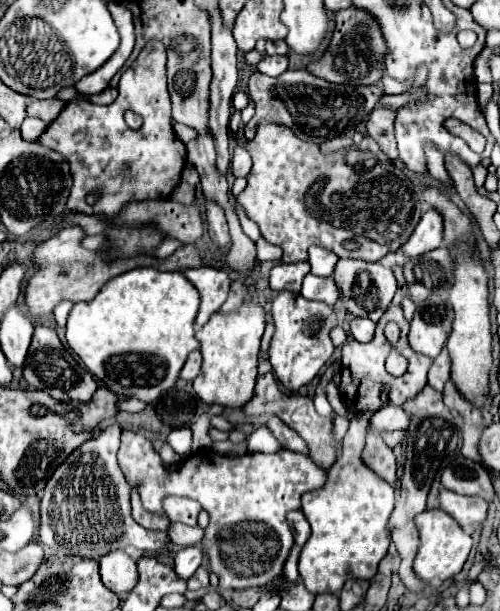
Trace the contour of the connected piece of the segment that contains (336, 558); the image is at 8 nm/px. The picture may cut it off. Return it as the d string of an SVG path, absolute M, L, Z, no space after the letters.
M355 417L343 439L335 465L327 471L325 487L303 493L303 513L311 525L311 537L301 549L299 575L311 593L339 593L347 579L371 579L389 549L387 521L395 505L395 489L371 471L361 453L365 449L363 417Z

